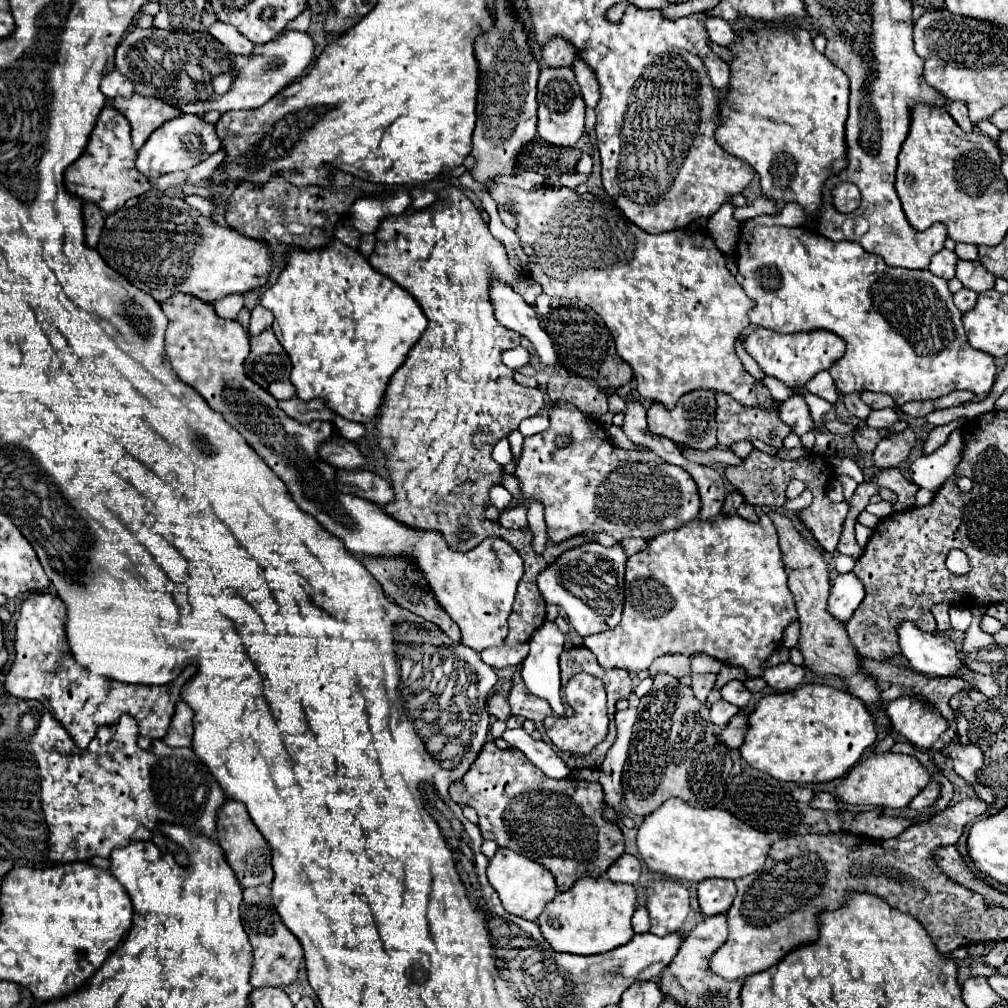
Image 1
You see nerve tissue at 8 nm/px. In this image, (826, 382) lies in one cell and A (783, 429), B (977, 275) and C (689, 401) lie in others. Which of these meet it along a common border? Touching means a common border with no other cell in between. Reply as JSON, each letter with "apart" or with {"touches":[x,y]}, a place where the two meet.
{"A":"apart","B":"apart","C":"apart"}

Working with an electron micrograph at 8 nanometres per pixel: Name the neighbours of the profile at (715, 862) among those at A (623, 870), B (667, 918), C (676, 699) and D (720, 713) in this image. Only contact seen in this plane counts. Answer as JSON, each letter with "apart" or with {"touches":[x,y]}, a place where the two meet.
{"A":{"touches":[641,862]},"B":{"touches":[670,878]},"C":{"touches":[683,801]},"D":"apart"}

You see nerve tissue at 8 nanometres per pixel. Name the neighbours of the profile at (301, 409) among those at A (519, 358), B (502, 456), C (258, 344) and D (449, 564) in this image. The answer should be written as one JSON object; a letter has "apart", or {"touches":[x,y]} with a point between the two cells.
{"A":"apart","B":"apart","C":{"touches":[287,399]},"D":{"touches":[298,419]}}

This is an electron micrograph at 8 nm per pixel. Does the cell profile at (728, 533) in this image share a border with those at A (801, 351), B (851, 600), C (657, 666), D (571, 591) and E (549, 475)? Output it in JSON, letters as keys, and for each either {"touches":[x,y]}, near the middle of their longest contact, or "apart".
{"A":"apart","B":"apart","C":{"touches":[668,654]},"D":{"touches":[622,607]},"E":{"touches":[672,529]}}

